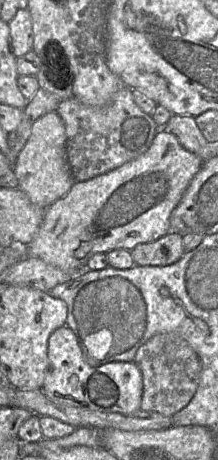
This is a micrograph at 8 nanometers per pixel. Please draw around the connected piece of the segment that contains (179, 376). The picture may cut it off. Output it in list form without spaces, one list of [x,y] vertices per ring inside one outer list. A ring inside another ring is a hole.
[[[159,333],[137,350],[134,361],[142,374],[140,410],[172,416],[193,398],[199,384],[201,362],[196,352],[178,334]]]

